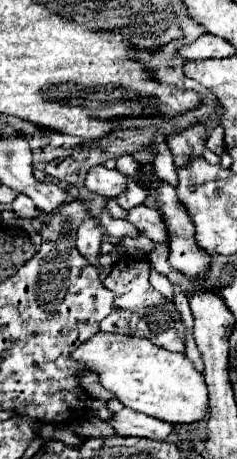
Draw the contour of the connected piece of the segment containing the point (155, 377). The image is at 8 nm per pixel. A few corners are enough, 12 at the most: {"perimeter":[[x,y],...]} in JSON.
{"perimeter":[[99,331],[71,353],[133,411],[207,415],[183,353]]}

